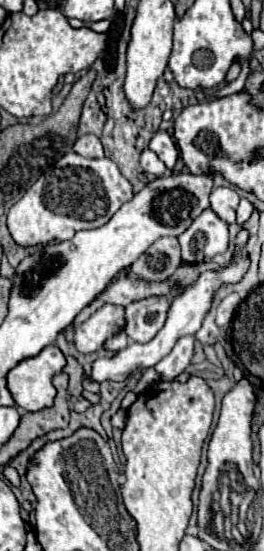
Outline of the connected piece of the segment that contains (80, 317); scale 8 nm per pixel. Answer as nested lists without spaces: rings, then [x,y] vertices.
[[[128,274],[118,276],[96,300],[92,300],[80,314],[76,314],[72,326],[80,326],[92,312],[96,312],[102,304],[118,304],[118,306],[128,306],[136,300],[148,298],[148,296],[164,296],[174,288],[170,282],[148,282],[142,278],[134,278]]]

